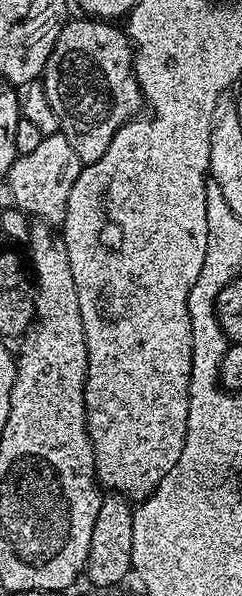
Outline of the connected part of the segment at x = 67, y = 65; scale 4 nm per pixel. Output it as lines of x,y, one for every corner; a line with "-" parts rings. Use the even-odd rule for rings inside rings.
99,18
79,19
69,19
58,34
58,42
44,67
42,83
46,98
50,98
50,106
54,106
54,114
58,114
59,135
64,136
70,146
74,146
74,154
78,154
81,165
85,165
98,162
98,158
106,154
106,146
110,146
114,134
118,134
120,127
141,111
142,97
136,71
132,68
134,49
127,31

